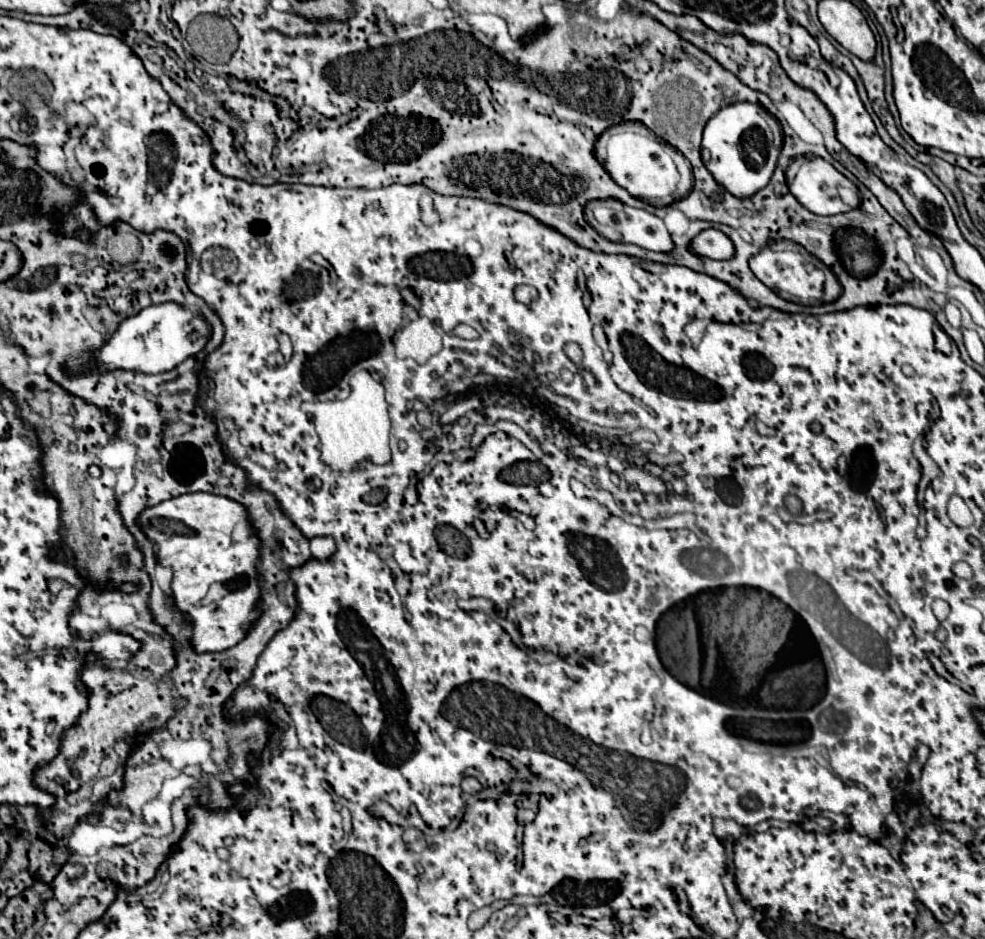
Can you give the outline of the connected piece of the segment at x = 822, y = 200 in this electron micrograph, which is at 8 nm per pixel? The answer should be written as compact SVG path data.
M812 158L800 166L796 180L790 186L794 198L818 216L832 216L840 212L852 210L852 206L844 204L838 194L838 188L854 188L840 172L832 168L832 164L822 158Z

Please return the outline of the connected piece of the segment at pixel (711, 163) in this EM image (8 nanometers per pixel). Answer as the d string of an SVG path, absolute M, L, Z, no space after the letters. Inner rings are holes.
M740 102L722 108L704 128L702 162L714 180L732 196L748 198L762 190L772 172L782 148L782 128L776 118L766 114L760 106Z

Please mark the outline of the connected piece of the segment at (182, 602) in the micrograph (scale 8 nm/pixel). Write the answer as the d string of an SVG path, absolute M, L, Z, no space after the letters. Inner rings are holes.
M196 492L182 494L170 500L164 500L156 506L150 506L140 512L136 524L144 532L144 536L154 544L154 556L160 566L168 566L174 572L170 596L174 606L190 618L190 644L194 652L222 652L242 640L242 630L246 630L246 622L254 618L254 602L258 602L260 582L258 582L258 538L254 538L254 528L246 522L246 514L242 514L242 504L222 498L216 494ZM212 584L222 584L226 594L220 600L206 600L206 594Z

